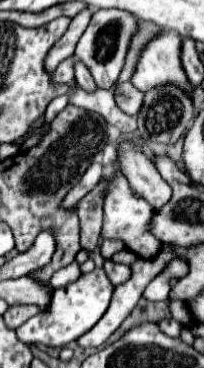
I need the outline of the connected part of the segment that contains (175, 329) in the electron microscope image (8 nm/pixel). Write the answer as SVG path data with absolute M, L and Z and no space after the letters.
M172 318L162 320L158 323L162 332L170 337L179 337L181 333L181 324L177 321L174 322Z

